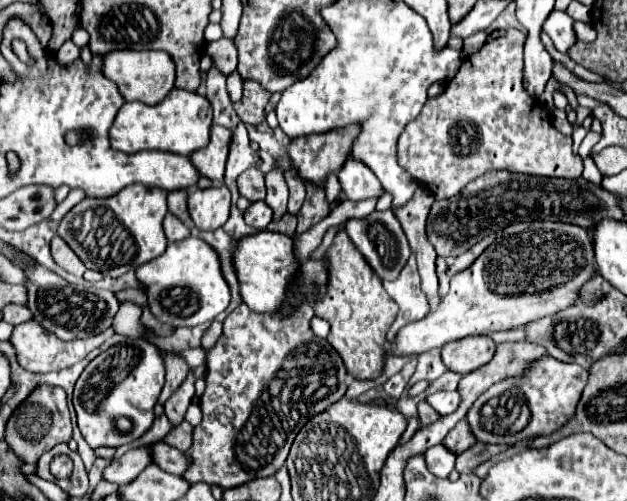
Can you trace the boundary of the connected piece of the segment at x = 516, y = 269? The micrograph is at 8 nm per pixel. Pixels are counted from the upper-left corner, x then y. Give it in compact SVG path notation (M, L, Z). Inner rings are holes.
M527 222L497 232L493 244L469 266L451 278L451 290L427 318L401 328L389 354L421 354L467 336L487 336L499 330L521 328L533 320L569 308L581 286L597 274L593 240L575 224Z

